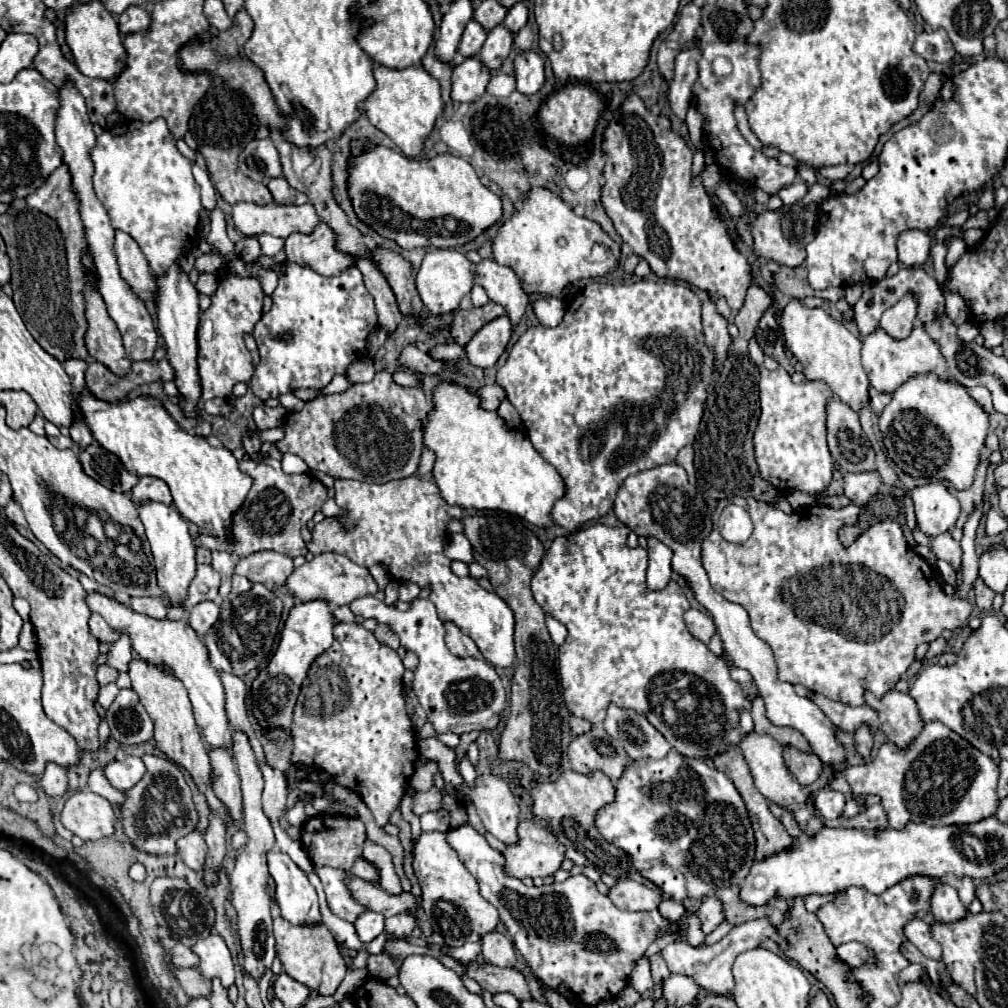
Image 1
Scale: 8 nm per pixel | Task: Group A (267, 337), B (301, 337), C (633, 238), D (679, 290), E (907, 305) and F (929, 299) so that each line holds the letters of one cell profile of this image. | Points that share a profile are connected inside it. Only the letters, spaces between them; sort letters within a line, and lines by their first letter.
A B
C
D
E
F

